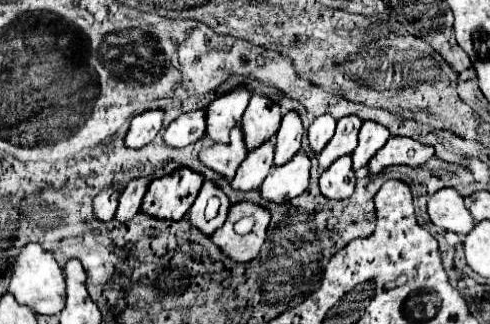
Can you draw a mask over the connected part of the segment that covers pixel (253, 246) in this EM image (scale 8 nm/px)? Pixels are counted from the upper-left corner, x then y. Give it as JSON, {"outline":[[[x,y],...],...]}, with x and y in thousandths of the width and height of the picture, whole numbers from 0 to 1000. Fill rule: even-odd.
{"outline":[[[488,623],[476,630],[467,648],[467,667],[459,691],[431,728],[439,759],[476,809],[504,815],[520,802],[533,778],[537,747],[545,741],[545,698],[549,698],[549,654],[512,630],[512,623]],[[496,667],[516,667],[520,673],[520,704],[504,728],[484,728],[476,716],[476,691],[496,673]]]}

